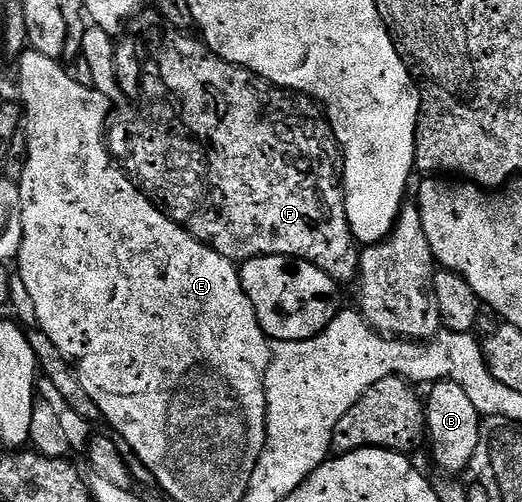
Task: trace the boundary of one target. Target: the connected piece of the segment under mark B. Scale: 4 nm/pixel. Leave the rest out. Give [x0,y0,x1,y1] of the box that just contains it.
[425,381,479,473]

